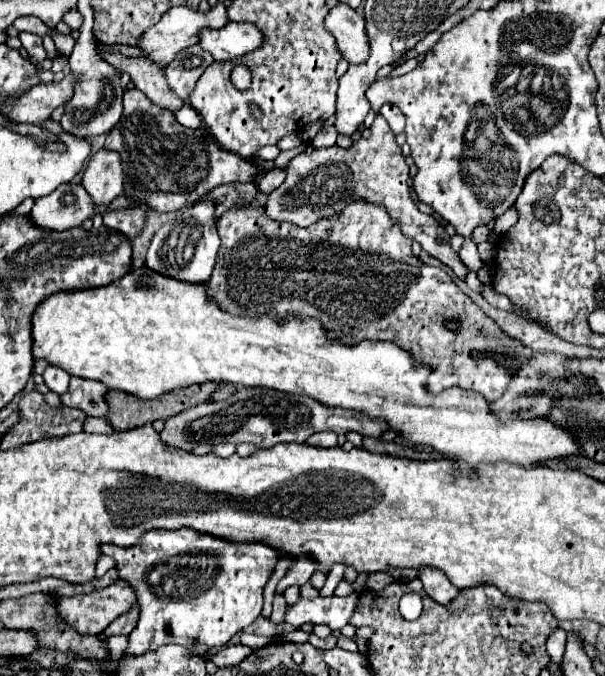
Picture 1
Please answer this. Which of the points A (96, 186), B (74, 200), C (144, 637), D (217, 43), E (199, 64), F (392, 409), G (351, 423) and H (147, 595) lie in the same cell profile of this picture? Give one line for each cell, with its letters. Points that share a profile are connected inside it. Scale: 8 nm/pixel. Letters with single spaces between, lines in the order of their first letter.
A
B
C H
D
E
F
G

